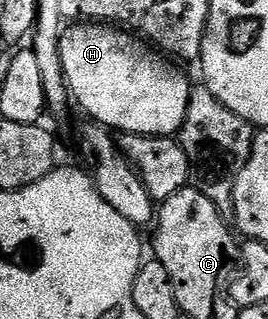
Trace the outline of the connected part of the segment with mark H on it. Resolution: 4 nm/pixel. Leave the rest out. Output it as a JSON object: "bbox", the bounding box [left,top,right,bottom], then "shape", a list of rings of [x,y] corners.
{"bbox":[60,21,192,137],"shape":[[[102,21],[75,22],[62,32],[60,61],[73,102],[78,102],[95,124],[127,135],[174,137],[181,132],[192,83],[137,34]]]}

